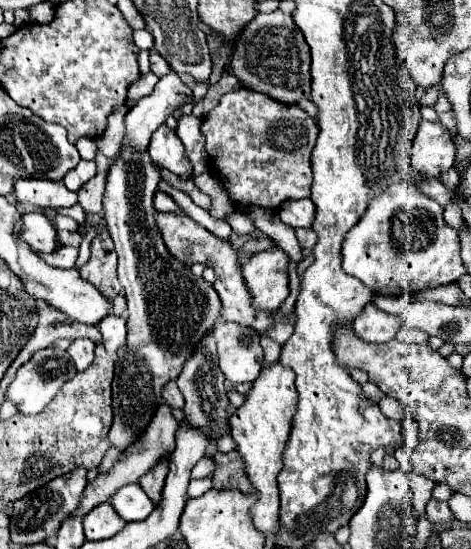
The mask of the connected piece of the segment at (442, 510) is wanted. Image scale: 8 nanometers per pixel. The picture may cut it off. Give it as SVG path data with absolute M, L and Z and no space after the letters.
M436 499L428 501L426 517L434 525L450 525L454 521L454 515L452 515L448 503L442 503L442 501L436 501Z

